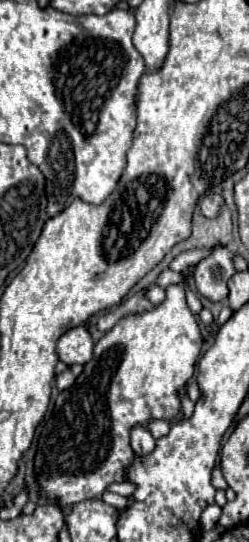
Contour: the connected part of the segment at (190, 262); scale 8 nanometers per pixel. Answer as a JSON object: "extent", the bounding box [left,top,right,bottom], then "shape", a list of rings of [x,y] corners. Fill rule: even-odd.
{"extent":[169,249,210,272],"shape":[[[195,249],[181,253],[172,260],[169,269],[181,272],[187,267],[195,266],[210,253],[210,249]]]}

